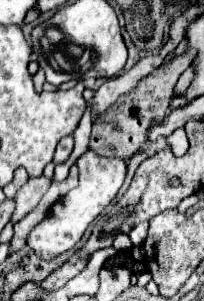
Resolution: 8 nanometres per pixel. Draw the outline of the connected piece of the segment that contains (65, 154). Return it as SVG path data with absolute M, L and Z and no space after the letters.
M72 135L60 139L60 143L58 143L58 147L56 147L56 153L54 153L54 163L56 163L56 165L58 165L58 163L64 163L64 161L70 157L72 149L74 149L74 137L72 137Z

